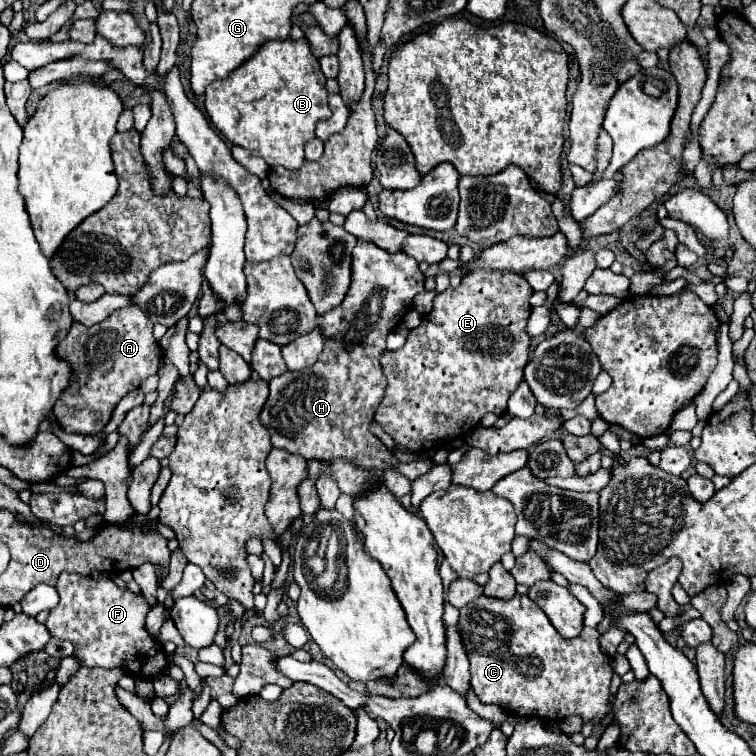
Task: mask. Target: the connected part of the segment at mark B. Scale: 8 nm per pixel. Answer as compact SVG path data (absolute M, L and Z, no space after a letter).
M285 39L285 41L269 41L269 43L265 43L247 63L243 63L241 67L237 67L227 79L213 81L213 85L209 85L209 89L205 91L205 111L207 111L209 119L211 119L211 123L213 123L213 125L225 135L225 139L231 141L233 145L245 147L251 155L265 159L265 163L267 163L269 167L281 165L281 167L285 167L285 169L289 169L289 171L297 171L297 169L301 169L301 165L303 165L303 161L305 161L305 151L303 151L303 149L305 149L305 143L309 143L309 141L315 137L315 127L317 127L317 123L331 117L331 109L329 109L327 99L329 99L329 93L327 93L327 89L325 89L325 75L321 73L319 61L317 61L317 57L311 53L309 43L307 43L305 39L299 39L299 41Z

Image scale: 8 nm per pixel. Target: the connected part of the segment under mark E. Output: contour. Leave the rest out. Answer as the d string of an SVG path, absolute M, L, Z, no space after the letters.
M481 269L465 275L457 289L449 287L443 293L439 293L433 301L431 313L427 313L423 317L419 327L411 329L411 333L407 337L407 343L397 351L385 351L381 355L381 367L383 367L383 373L387 377L387 383L389 383L387 393L385 393L385 401L379 405L379 409L375 413L375 421L381 425L381 429L387 435L391 435L395 443L412 451L417 451L422 446L421 443L429 443L429 451L435 451L435 449L445 447L447 441L467 435L471 429L475 429L479 425L483 415L487 415L487 413L503 415L507 411L507 399L519 387L519 383L523 381L523 369L527 365L527 355L529 355L529 347L531 347L531 337L527 335L527 321L529 321L529 315L531 315L531 309L533 309L531 303L529 303L531 295L533 295L533 287L527 283L525 277L513 275L513 273L489 273L489 271L481 271Z

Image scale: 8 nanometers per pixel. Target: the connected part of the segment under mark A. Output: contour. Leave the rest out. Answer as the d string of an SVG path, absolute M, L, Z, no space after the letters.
M137 305L119 309L91 327L73 323L67 337L57 345L57 353L71 361L73 385L57 401L55 417L67 433L81 435L99 433L121 397L135 391L149 375L157 375L163 361L163 349L153 337L153 323Z

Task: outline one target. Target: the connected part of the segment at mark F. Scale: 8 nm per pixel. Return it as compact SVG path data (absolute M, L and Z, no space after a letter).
M61 573L57 581L57 591L61 601L49 613L45 625L53 637L75 643L75 655L85 667L121 667L125 657L131 655L133 659L127 659L125 665L131 677L155 679L167 667L163 649L145 629L145 615L151 607L141 595L121 591L109 577L91 579L77 577L75 573Z

